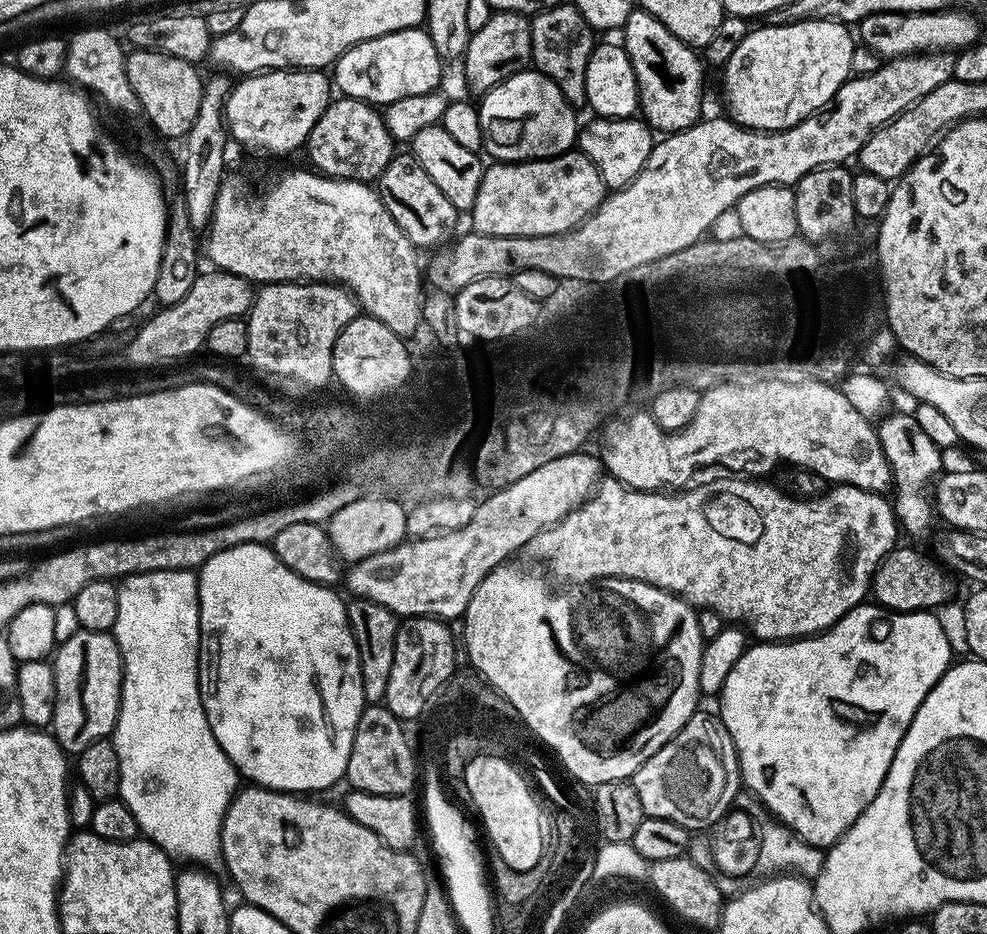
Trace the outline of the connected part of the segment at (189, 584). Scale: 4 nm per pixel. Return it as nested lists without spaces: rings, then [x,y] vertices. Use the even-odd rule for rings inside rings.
[[[162,570],[161,572],[143,572],[137,576],[125,576],[119,581],[116,593],[118,594],[118,618],[114,622],[111,633],[116,637],[120,647],[120,657],[124,659],[124,681],[120,691],[120,713],[116,719],[116,731],[110,739],[118,750],[118,766],[120,767],[119,799],[134,814],[141,833],[173,861],[188,860],[192,866],[207,866],[209,869],[219,869],[222,864],[220,855],[220,835],[222,822],[226,810],[230,806],[233,796],[238,791],[238,773],[230,758],[218,746],[214,734],[210,730],[210,722],[204,713],[202,698],[200,697],[200,581],[195,571]]]

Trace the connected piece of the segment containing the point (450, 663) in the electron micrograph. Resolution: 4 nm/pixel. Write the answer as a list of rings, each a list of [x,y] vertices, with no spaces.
[[[414,616],[405,619],[396,629],[394,666],[390,666],[390,682],[386,682],[383,703],[402,722],[419,719],[435,693],[457,671],[456,644],[448,628],[451,627],[445,621],[434,616]]]

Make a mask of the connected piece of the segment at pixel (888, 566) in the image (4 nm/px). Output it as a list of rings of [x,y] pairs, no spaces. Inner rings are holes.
[[[903,546],[893,548],[885,554],[882,562],[876,565],[870,589],[871,599],[881,608],[887,608],[889,612],[940,610],[952,596],[953,577],[939,563],[937,564],[930,557],[923,556],[916,548],[903,548]]]

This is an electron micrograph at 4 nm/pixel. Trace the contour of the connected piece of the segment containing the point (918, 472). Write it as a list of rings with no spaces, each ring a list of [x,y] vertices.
[[[911,411],[891,412],[875,425],[875,430],[882,446],[882,454],[886,454],[886,462],[892,471],[892,484],[897,488],[894,511],[903,531],[905,528],[912,536],[924,536],[931,530],[932,520],[934,521],[934,500],[929,488],[945,467],[944,460],[940,457],[943,456],[942,450],[934,446],[934,442],[930,442]]]

